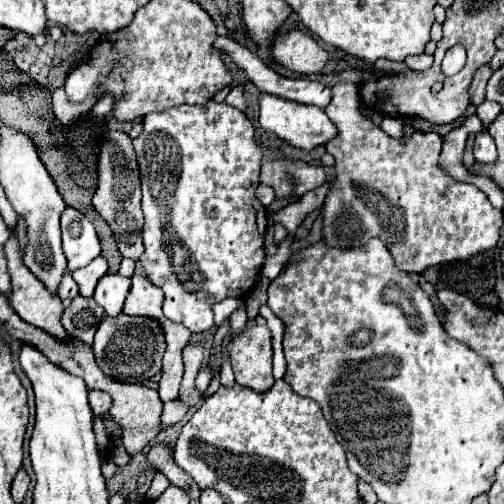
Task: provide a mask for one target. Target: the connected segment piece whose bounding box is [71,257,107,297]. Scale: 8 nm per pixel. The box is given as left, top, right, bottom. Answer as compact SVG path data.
M95 257L89 265L71 271L71 277L75 279L75 283L79 285L79 293L83 297L91 297L93 289L97 285L97 281L101 279L101 275L107 273L107 261L103 257Z

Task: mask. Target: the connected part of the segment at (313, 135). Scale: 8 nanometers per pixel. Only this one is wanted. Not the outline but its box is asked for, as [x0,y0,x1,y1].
[259,93,337,149]

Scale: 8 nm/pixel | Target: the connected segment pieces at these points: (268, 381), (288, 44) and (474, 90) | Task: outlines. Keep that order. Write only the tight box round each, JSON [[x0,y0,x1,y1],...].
[[227,325,273,391],[271,29,329,75],[469,65,491,106]]

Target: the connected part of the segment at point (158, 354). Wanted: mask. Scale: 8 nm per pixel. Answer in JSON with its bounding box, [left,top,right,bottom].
[93,313,167,383]

